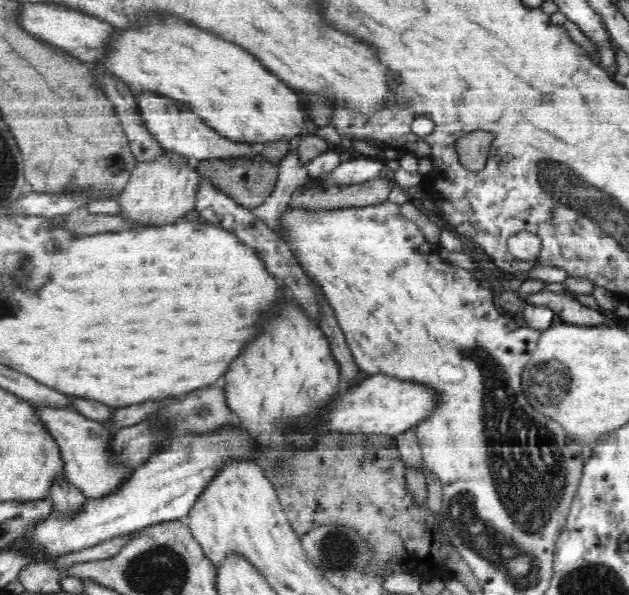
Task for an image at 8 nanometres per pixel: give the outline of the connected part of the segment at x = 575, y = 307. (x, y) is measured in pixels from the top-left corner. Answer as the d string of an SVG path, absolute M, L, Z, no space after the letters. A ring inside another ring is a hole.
M543 289L542 291L529 294L525 297L525 302L527 304L531 303L533 305L548 306L557 316L559 316L559 318L561 318L563 323L610 326L610 320L605 318L603 313L583 305L575 296L567 296L564 292L552 292Z

